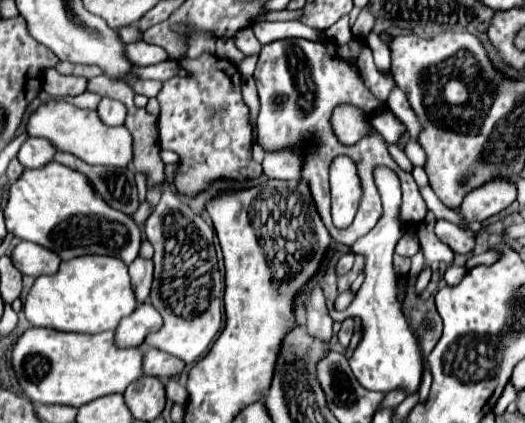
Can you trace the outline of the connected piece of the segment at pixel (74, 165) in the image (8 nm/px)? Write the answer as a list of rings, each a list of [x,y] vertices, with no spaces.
[[[59,151],[53,155],[53,159],[75,171],[81,171],[89,179],[95,193],[101,195],[109,207],[115,207],[117,211],[123,211],[127,215],[131,215],[139,207],[133,169],[87,165],[81,159],[77,159],[75,155],[59,153]]]

